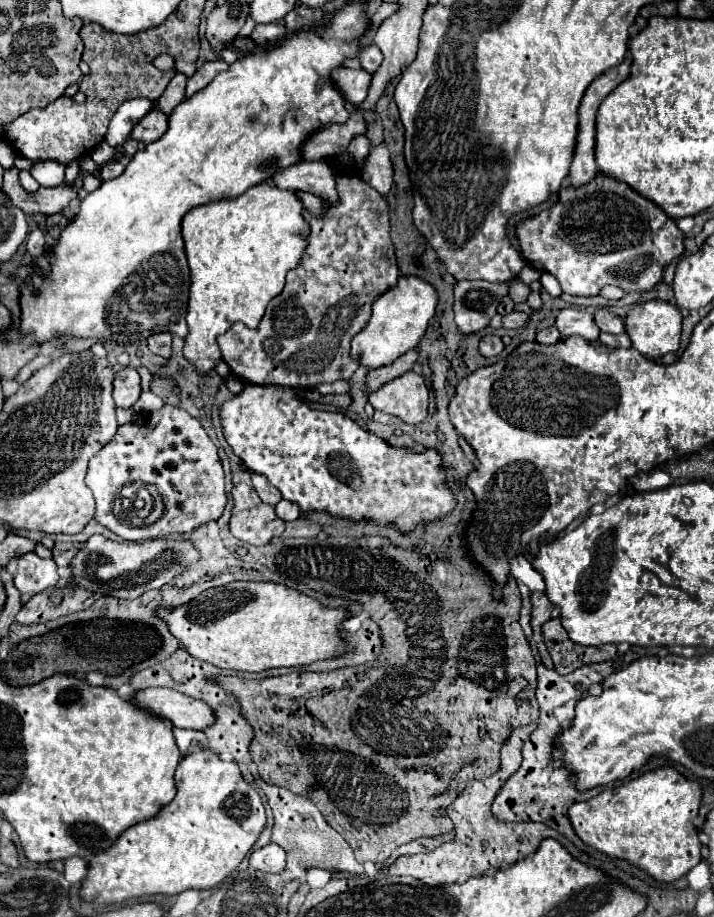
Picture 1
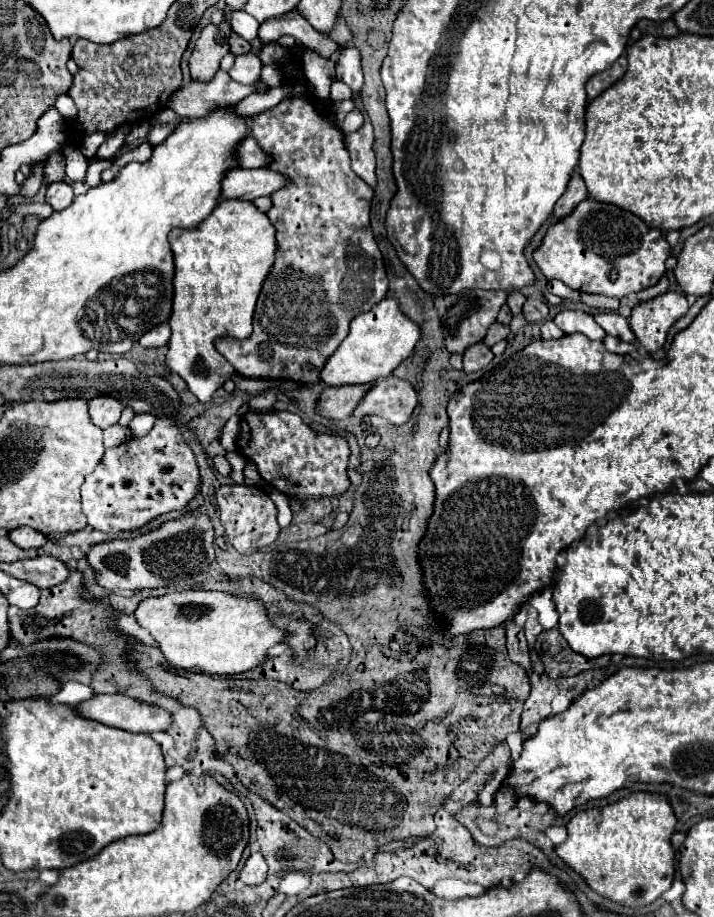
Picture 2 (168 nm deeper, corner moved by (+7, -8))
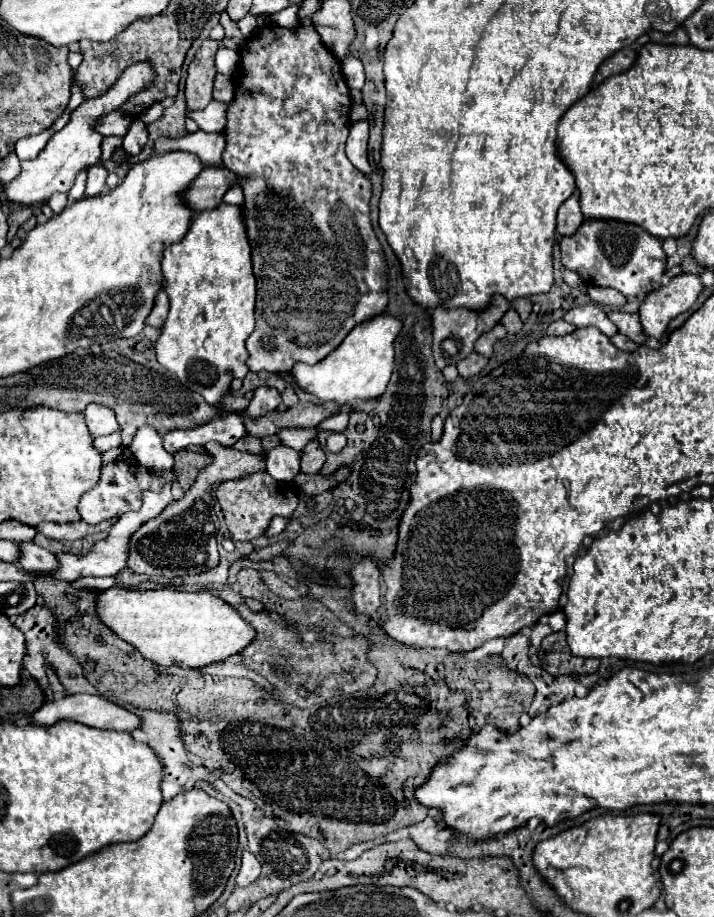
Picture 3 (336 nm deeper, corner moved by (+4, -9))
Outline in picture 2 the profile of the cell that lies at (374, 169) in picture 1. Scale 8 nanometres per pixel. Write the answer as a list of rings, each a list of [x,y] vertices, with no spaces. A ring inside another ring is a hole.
[[[365,115],[365,123],[357,133],[351,133],[345,139],[347,151],[351,155],[353,171],[371,187],[377,185],[375,177],[375,153],[373,153],[373,127]]]

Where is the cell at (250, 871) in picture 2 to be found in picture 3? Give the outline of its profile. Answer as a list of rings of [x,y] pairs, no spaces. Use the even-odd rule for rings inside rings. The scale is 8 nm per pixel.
[[[248,850],[242,852],[242,866],[236,876],[238,886],[250,886],[260,876],[260,862]]]

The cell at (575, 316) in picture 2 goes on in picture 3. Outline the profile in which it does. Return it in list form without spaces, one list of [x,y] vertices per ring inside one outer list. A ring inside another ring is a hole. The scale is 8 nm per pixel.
[[[584,304],[584,306],[576,306],[572,308],[570,312],[564,314],[564,320],[568,320],[570,324],[576,324],[576,326],[596,326],[600,332],[604,332],[608,338],[612,338],[618,328],[610,322],[608,314],[596,306],[596,304]]]

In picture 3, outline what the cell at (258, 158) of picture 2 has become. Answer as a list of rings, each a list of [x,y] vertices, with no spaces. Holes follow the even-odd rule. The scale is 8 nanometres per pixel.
[[[194,132],[188,134],[184,138],[160,138],[156,142],[156,150],[188,150],[192,154],[196,154],[202,162],[212,164],[212,166],[222,166],[222,152],[224,152],[226,140],[224,134],[208,134],[208,132]]]

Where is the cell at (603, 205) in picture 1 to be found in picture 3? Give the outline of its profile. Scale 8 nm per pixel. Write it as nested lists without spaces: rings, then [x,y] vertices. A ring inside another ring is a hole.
[[[602,220],[584,222],[574,236],[564,236],[560,240],[560,250],[562,264],[576,270],[586,284],[612,286],[624,296],[640,296],[660,288],[662,274],[666,272],[666,254],[662,250],[662,242],[634,224],[606,224]]]

